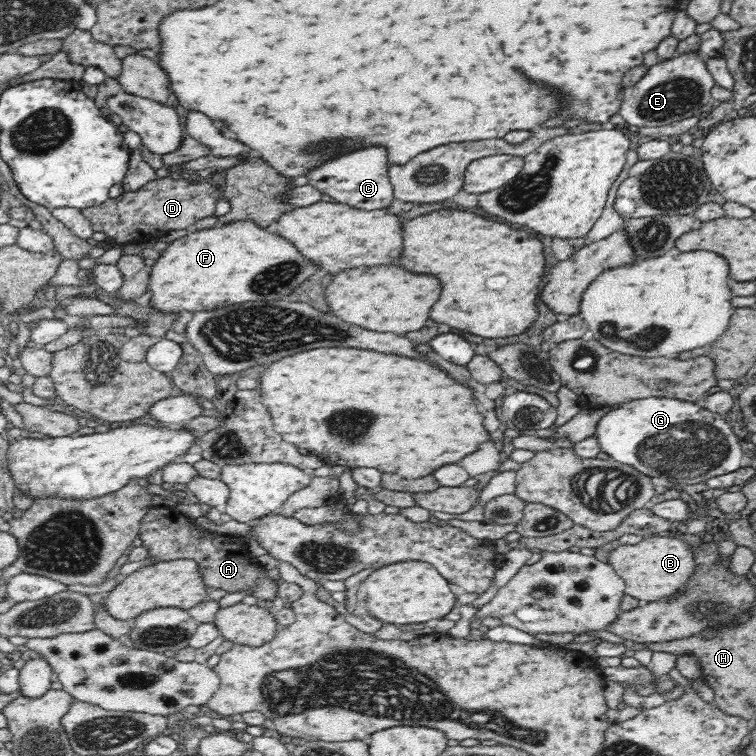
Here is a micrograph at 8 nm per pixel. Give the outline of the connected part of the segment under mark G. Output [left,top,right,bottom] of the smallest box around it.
[596,397,742,485]

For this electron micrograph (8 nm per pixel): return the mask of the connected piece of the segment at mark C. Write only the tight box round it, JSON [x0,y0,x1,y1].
[308,148,394,210]

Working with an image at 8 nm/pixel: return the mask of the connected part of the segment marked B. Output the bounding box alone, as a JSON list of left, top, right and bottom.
[609,536,695,602]

